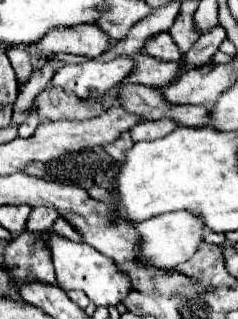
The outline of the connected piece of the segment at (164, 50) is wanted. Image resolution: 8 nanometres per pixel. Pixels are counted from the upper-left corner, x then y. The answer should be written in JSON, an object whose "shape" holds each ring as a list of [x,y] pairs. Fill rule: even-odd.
{"shape":[[[168,32],[146,40],[146,52],[156,60],[182,60],[182,52]]]}

